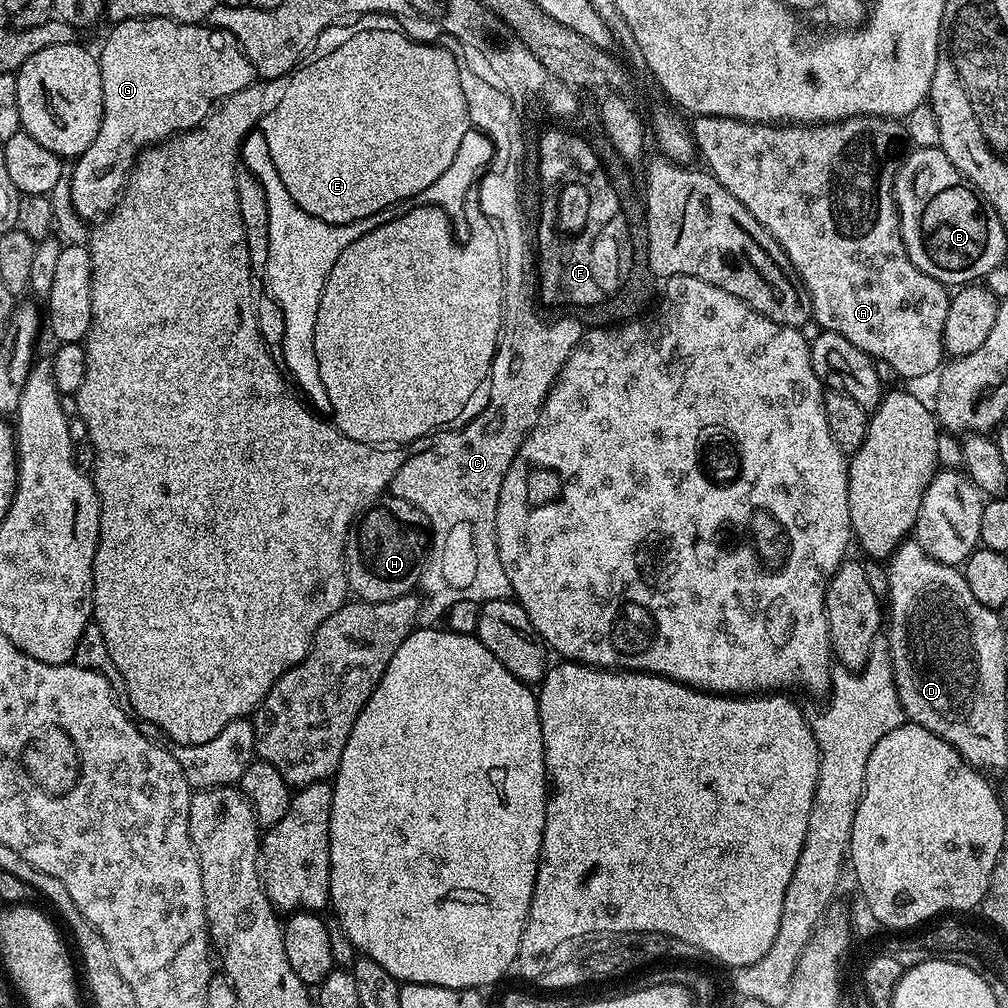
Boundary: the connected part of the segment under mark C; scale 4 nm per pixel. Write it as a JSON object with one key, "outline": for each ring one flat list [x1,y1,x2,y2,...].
{"outline":[[511,246,504,248,504,327,500,330,500,346,496,349,492,374,486,385,488,405,459,430,441,431,426,450,405,455,390,485,391,495,414,505,424,515,430,529,428,559,420,575,418,588,440,610,447,610,454,602,507,600,512,596,510,578,506,578,506,570,502,570,502,558,498,558,496,511,499,491,502,490,506,470,510,470,510,462,514,462,524,437,536,425,540,408,544,405,556,375,586,331,574,317,567,314,561,315,561,320,540,320,535,310,538,307,536,277,524,262,518,262,520,258,512,249]]}

